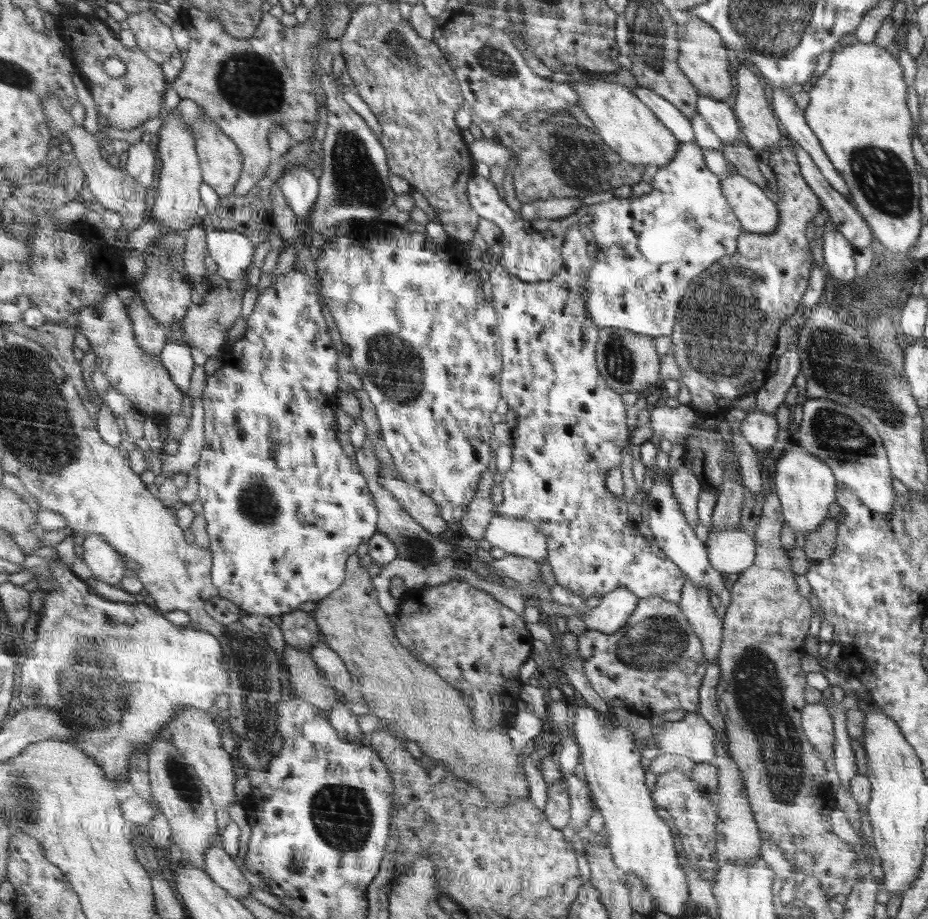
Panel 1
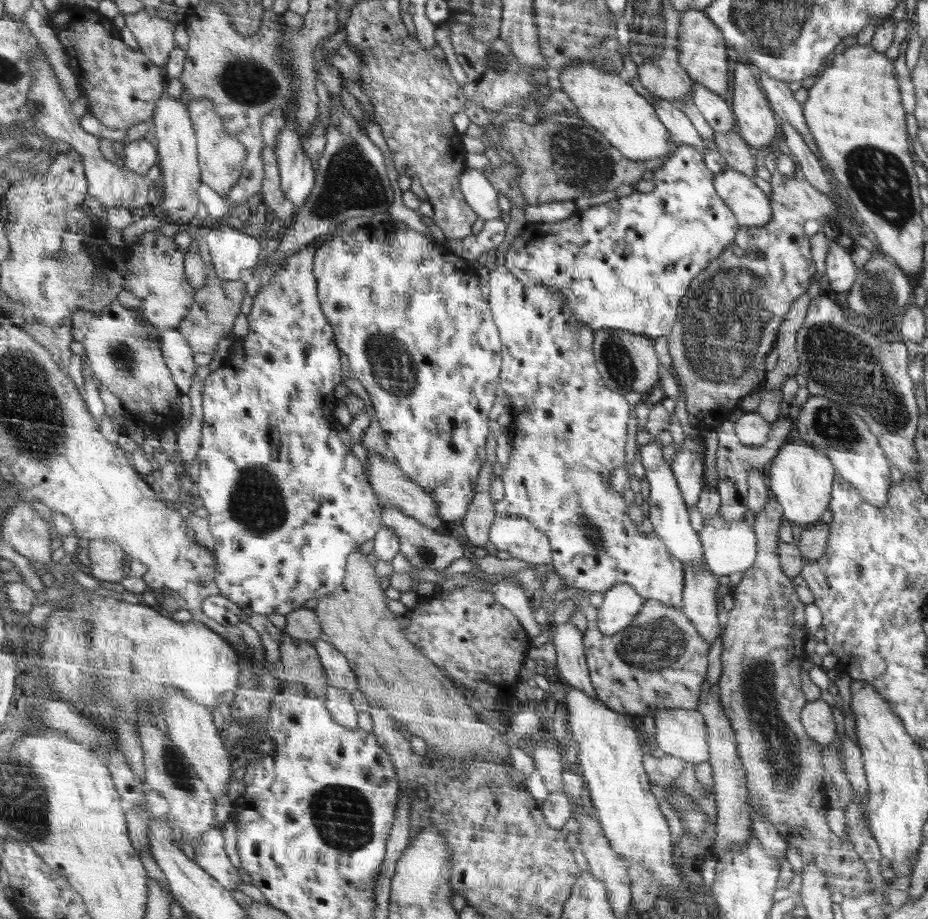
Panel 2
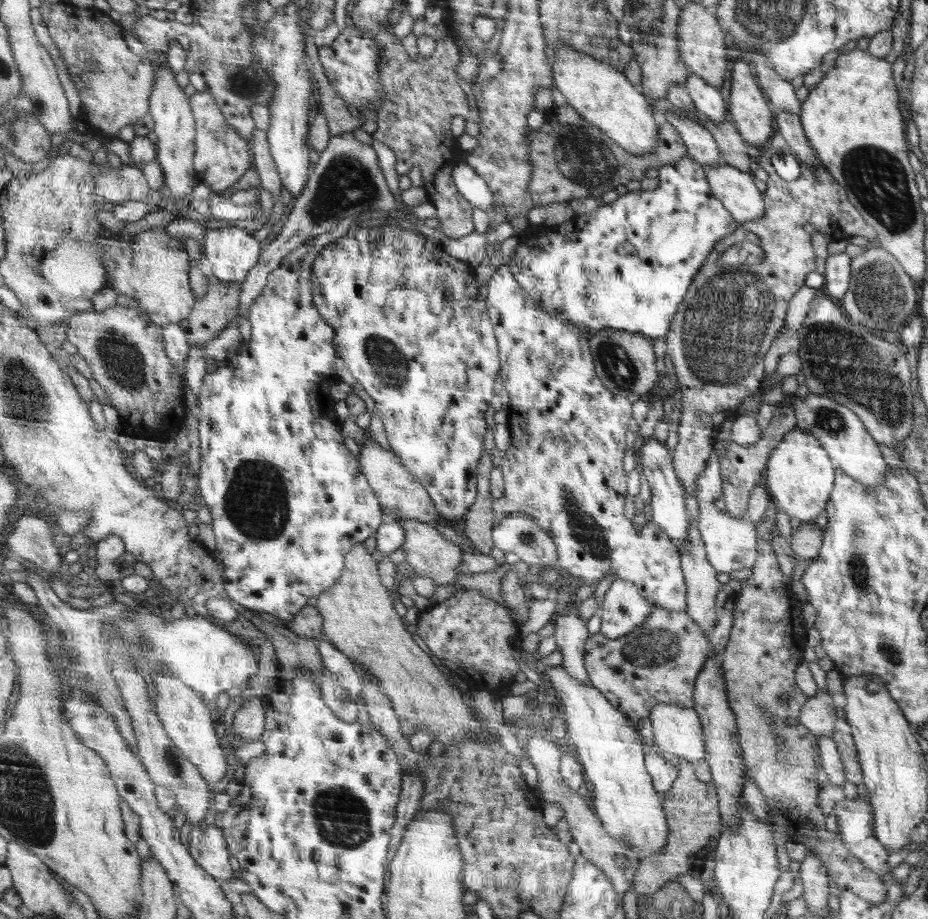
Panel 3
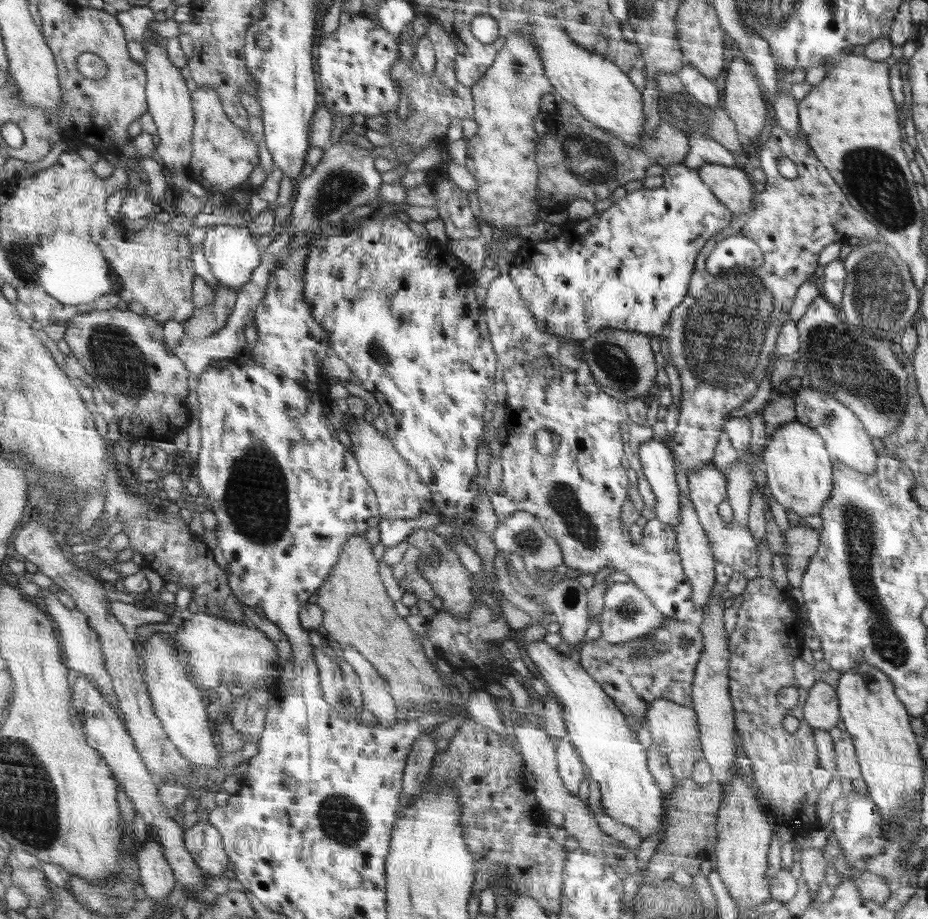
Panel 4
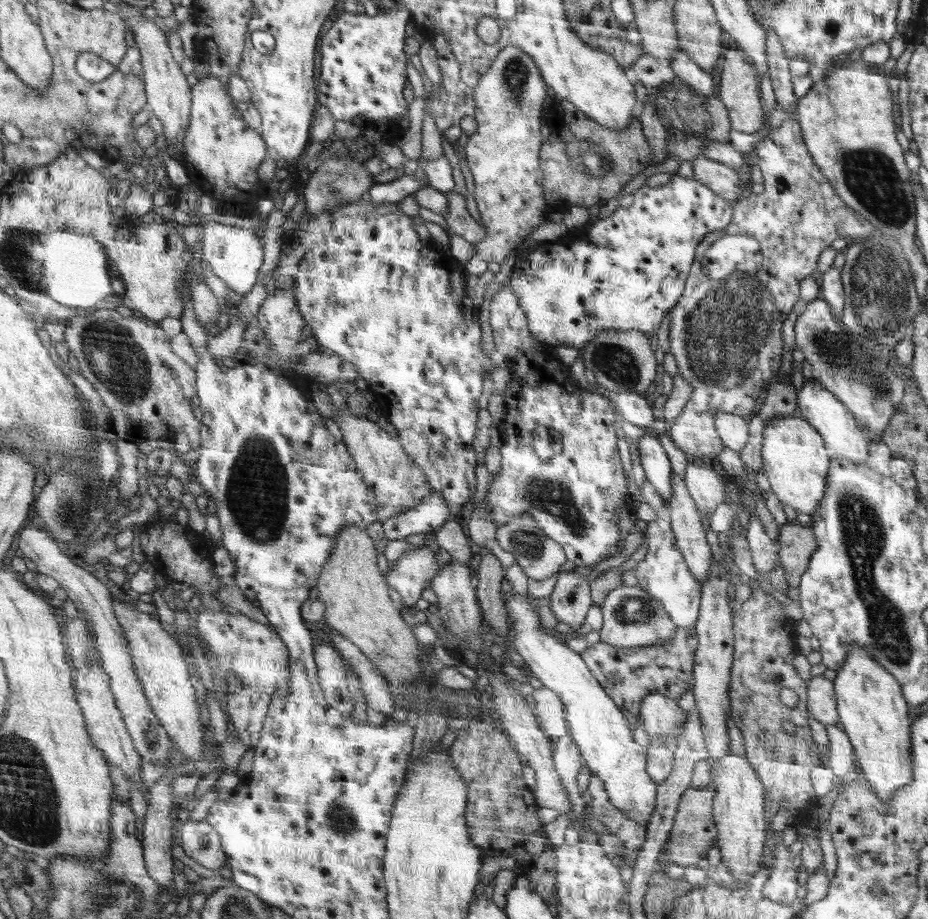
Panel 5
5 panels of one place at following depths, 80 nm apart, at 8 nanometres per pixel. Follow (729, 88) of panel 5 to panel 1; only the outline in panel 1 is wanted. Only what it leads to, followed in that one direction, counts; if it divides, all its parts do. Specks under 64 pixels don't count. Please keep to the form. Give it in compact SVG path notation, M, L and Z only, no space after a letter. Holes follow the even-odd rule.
M740 60L736 72L738 90L733 111L741 126L742 139L753 150L766 149L766 146L776 144L782 136L778 120L768 106L764 86L758 84L760 78L748 70L748 66L744 68Z

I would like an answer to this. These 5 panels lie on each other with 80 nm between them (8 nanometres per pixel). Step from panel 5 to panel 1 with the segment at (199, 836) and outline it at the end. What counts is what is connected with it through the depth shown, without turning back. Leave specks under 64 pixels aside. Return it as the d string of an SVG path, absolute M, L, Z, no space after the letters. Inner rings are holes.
M220 835L213 836L212 846L205 852L205 856L205 871L213 882L238 900L250 896L253 887L238 869L240 863L223 849Z

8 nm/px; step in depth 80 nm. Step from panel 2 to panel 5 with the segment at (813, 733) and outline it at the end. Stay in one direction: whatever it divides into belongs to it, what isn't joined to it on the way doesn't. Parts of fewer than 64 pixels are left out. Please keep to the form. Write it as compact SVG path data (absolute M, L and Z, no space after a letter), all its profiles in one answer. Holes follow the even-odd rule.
M823 675L812 677L808 682L808 712L818 722L835 725L840 721L837 712L836 689Z

